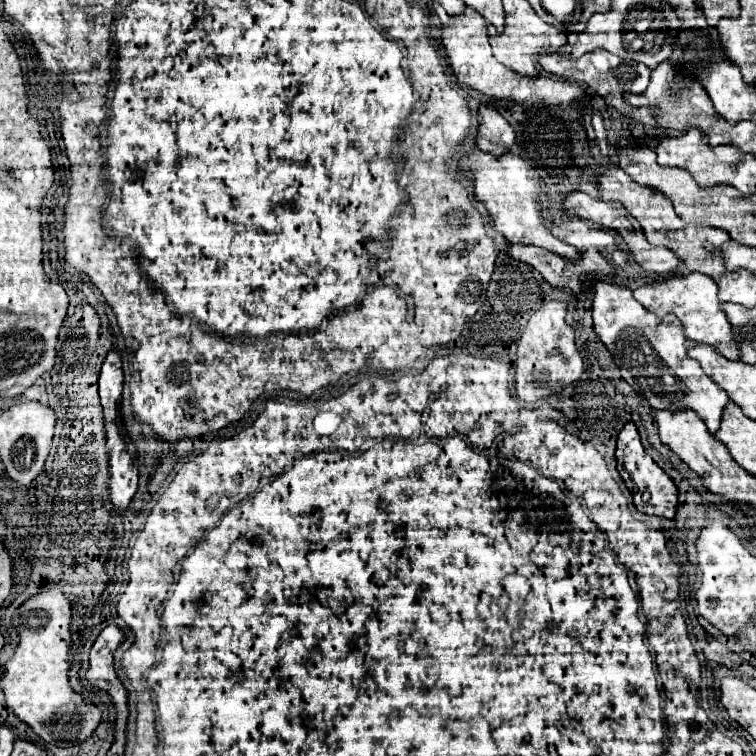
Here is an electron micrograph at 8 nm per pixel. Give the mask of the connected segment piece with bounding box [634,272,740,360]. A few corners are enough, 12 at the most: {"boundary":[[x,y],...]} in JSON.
{"boundary":[[698,272],[634,290],[660,320],[684,336],[740,360],[718,286]]}

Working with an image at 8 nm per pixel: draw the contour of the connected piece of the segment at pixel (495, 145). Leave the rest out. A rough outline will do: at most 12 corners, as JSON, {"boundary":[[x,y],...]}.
{"boundary":[[492,106],[478,108],[476,146],[500,156],[514,144],[512,126]]}

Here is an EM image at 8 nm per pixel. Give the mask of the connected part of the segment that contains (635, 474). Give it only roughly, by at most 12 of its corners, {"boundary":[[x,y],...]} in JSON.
{"boundary":[[628,422],[616,462],[638,512],[674,518],[678,490]]}

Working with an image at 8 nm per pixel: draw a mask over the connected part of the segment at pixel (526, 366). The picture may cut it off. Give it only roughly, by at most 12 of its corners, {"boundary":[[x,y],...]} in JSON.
{"boundary":[[546,302],[518,340],[516,394],[560,394],[584,362],[566,304]]}

